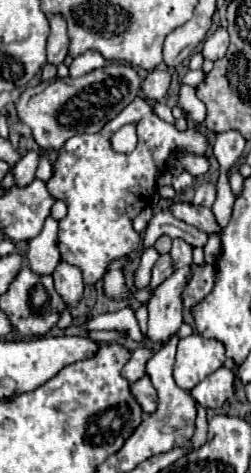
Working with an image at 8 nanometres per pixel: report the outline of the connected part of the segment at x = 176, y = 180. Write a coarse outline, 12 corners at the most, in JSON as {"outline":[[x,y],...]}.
{"outline":[[188,172],[172,178],[172,188],[182,192],[192,186],[192,176]]}

